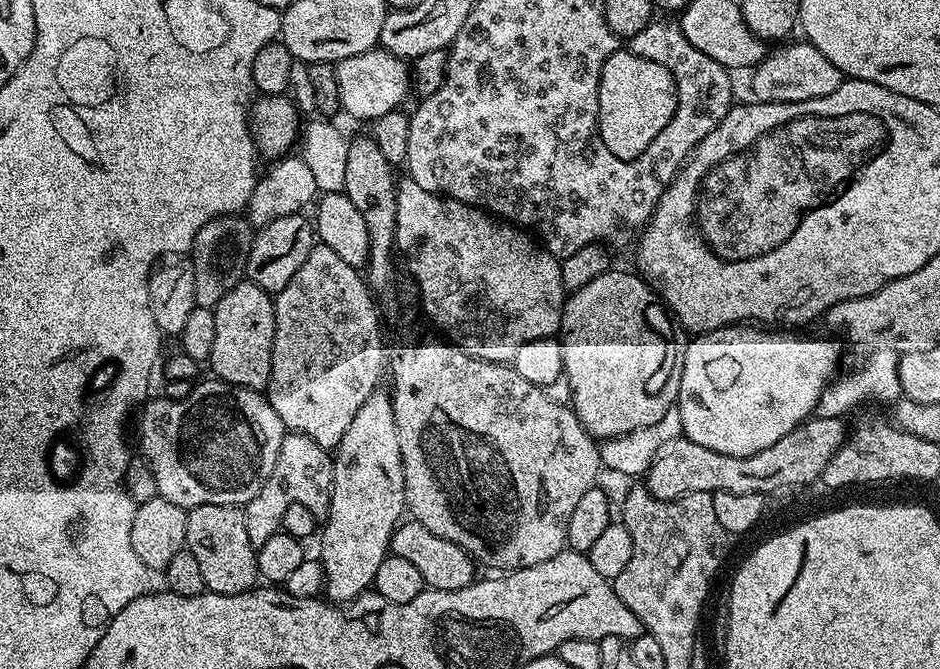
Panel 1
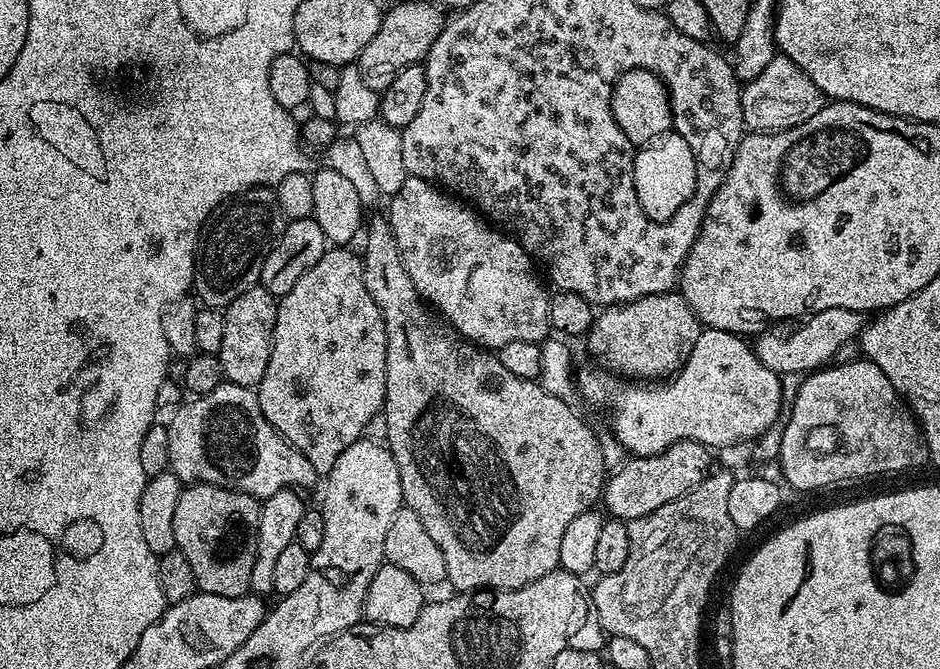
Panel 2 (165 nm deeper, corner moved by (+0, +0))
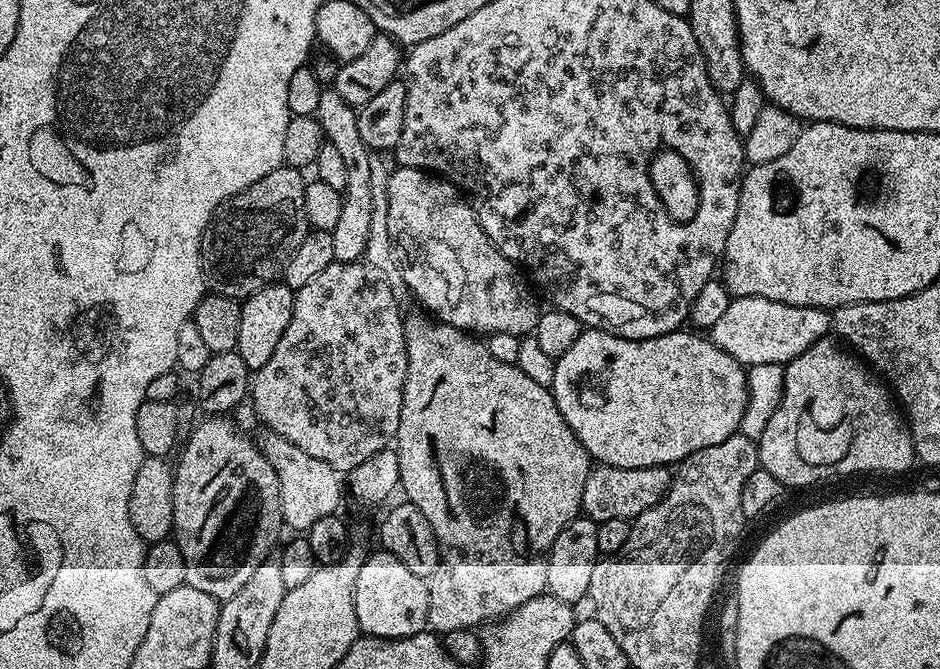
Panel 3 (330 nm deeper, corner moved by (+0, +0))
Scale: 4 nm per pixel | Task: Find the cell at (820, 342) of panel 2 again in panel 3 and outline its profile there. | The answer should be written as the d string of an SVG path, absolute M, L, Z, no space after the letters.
M738 296L732 299L730 306L726 306L726 314L722 314L718 322L714 322L710 338L739 364L751 366L774 362L786 365L798 358L802 350L810 350L814 342L825 339L831 326L831 315L822 308L790 306L757 296Z

